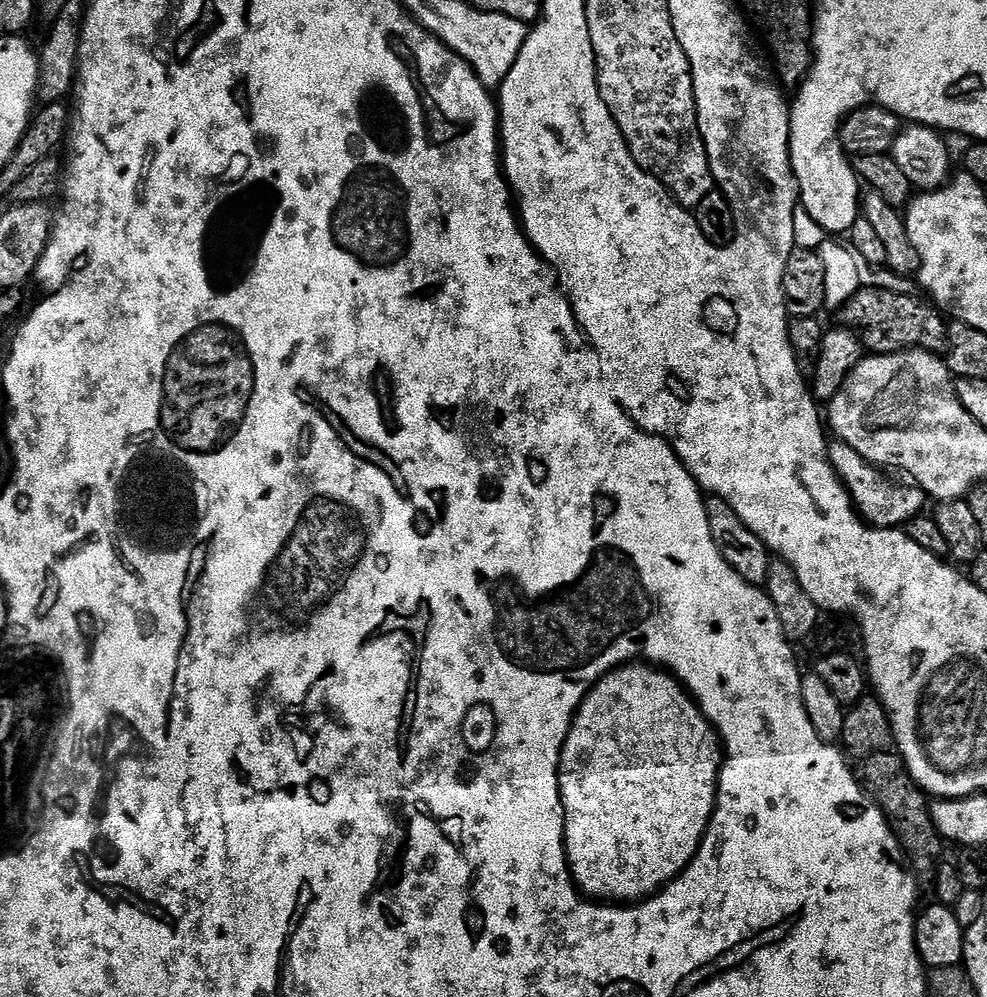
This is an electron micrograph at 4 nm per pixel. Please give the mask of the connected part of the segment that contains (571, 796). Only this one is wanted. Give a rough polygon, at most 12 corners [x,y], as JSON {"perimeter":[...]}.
{"perimeter":[[607,672],[556,752],[580,904],[704,852],[728,740],[671,672]]}

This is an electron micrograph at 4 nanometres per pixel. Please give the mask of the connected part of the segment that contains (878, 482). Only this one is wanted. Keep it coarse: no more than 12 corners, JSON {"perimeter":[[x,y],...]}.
{"perimeter":[[844,440],[828,460],[856,511],[878,528],[900,528],[926,497],[883,476]]}

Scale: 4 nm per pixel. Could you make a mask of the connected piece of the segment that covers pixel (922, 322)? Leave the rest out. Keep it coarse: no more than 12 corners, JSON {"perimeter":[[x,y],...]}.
{"perimeter":[[860,287],[839,309],[869,353],[943,353],[927,299]]}

